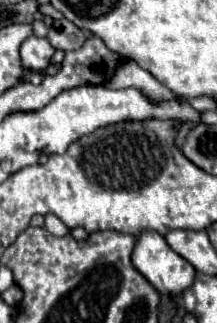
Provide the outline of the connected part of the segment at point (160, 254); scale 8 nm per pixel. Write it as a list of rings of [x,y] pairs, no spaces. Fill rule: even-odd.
[[[142,231],[136,237],[132,251],[132,265],[144,275],[158,293],[178,295],[188,289],[194,281],[194,267],[168,247],[164,235],[156,231]]]

